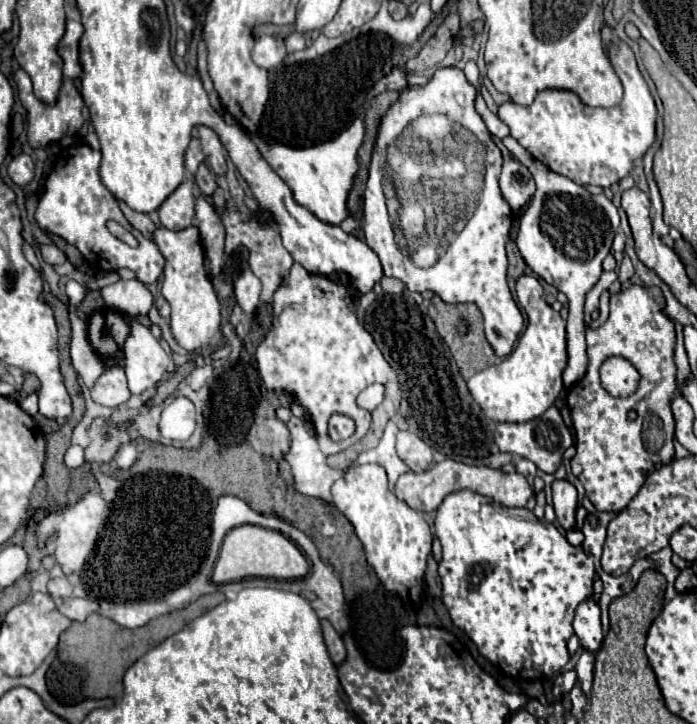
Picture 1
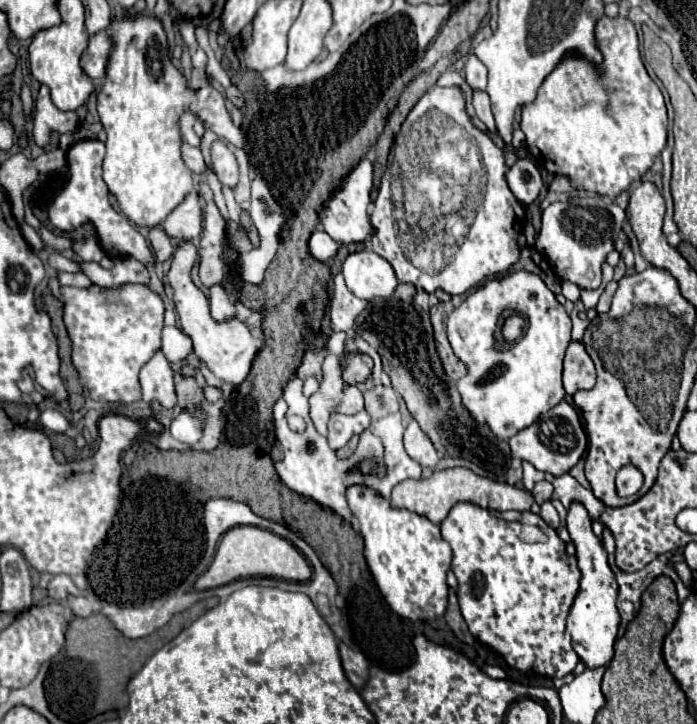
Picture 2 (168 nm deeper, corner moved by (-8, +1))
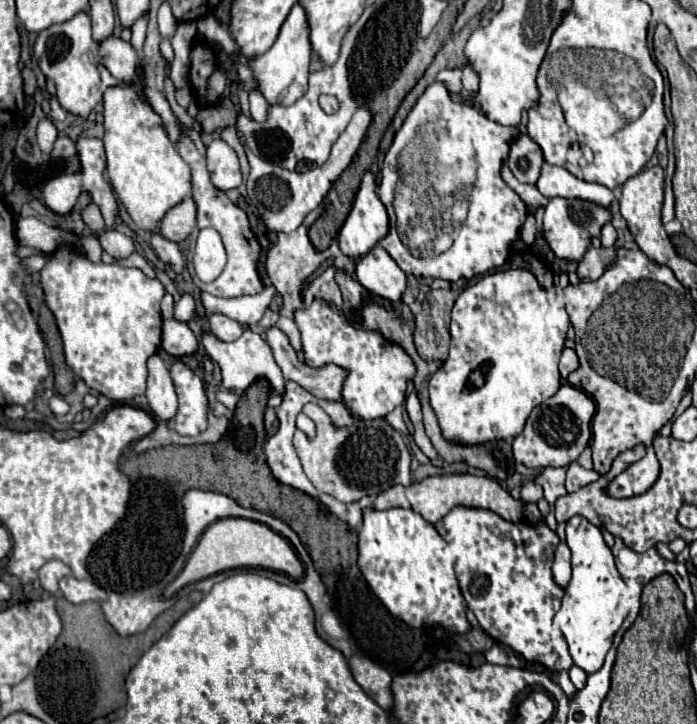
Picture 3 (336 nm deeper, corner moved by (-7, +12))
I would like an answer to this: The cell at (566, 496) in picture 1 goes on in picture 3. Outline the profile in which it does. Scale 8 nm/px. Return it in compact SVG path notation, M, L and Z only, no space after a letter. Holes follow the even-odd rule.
M574 516L566 522L566 544L572 550L572 580L566 586L562 608L554 616L554 624L562 630L574 664L592 674L602 668L614 634L628 616L630 596L628 586L616 570L614 554L606 546L598 526L588 524L584 516Z

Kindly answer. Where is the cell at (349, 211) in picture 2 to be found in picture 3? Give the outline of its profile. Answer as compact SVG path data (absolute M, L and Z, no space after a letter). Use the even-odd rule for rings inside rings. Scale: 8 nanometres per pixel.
M364 172L360 188L354 196L352 210L338 232L340 250L346 256L358 258L386 234L388 234L386 208L376 196L376 182L372 172Z

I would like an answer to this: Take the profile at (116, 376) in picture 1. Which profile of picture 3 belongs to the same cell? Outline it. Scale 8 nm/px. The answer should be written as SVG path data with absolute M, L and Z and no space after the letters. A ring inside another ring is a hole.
M58 248L40 270L44 302L52 310L64 342L68 366L88 388L116 402L128 402L146 390L146 360L160 348L160 302L166 294L160 280L146 278L138 268L92 264L74 248Z

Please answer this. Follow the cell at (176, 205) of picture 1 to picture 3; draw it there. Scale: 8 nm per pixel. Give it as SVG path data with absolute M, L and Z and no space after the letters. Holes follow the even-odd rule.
M192 196L184 198L180 204L170 208L160 222L160 232L164 238L182 242L196 228L196 202Z

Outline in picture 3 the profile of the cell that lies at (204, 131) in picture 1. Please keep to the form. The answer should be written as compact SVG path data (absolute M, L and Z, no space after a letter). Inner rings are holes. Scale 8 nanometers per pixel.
M220 138L212 140L206 150L206 158L208 158L210 176L212 176L212 182L216 188L230 190L230 188L240 186L242 174L240 174L240 166L238 166L238 156L224 140L220 140Z

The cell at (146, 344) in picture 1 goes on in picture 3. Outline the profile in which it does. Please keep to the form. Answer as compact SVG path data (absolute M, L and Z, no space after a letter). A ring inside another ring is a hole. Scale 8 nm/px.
M158 354L148 358L146 398L148 398L152 412L160 420L168 422L176 414L178 402L176 402L176 392L174 392L174 384L170 378L170 370Z

